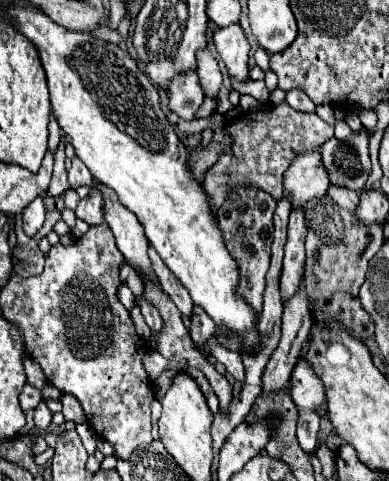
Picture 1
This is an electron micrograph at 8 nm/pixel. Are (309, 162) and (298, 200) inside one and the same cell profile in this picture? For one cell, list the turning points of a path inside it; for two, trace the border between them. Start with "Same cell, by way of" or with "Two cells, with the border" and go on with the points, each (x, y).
Same cell, by way of (297, 171)

